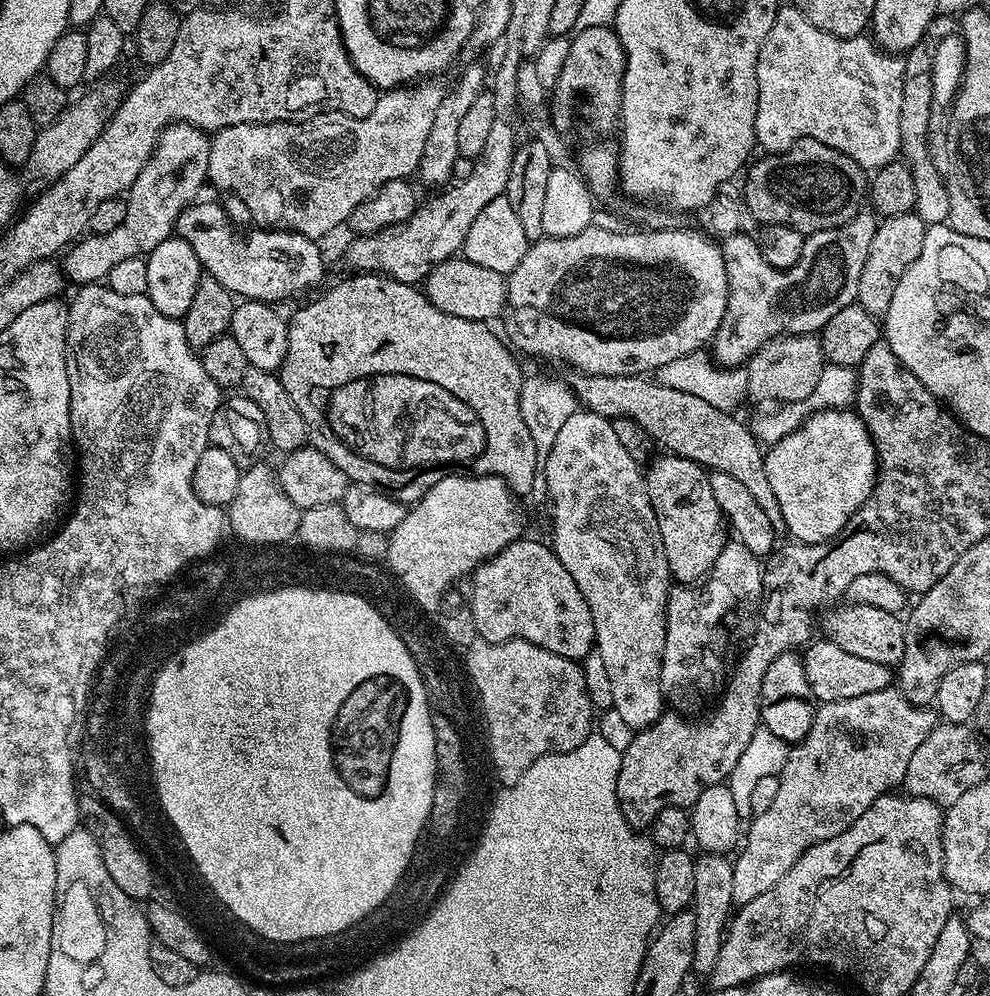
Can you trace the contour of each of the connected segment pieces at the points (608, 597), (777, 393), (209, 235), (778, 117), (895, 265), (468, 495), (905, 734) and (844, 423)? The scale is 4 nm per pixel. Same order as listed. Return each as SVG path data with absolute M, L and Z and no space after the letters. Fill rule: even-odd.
M578 410L570 414L570 419L562 426L558 439L550 454L542 462L542 484L548 487L548 496L552 499L552 540L550 547L556 557L570 570L570 578L574 578L578 590L582 590L582 598L586 598L586 606L590 606L590 614L594 618L594 634L596 635L595 651L600 652L600 664L604 667L604 676L608 679L608 688L612 691L611 707L618 711L628 726L635 730L648 728L666 711L666 693L662 682L662 646L666 642L666 610L668 609L668 594L670 591L670 577L666 550L662 546L662 534L658 530L658 518L650 506L648 485L641 465L630 456L629 451L622 446L622 442L614 434L612 420L606 416L599 416L587 410Z
M782 336L769 340L748 360L745 367L748 380L748 398L753 402L805 403L812 396L818 386L822 370L826 367L824 352L821 350L820 341L811 336Z
M193 202L176 220L175 235L180 236L186 242L190 242L194 254L198 254L198 262L201 269L207 275L213 276L226 290L232 292L233 297L246 300L262 300L265 304L279 305L279 300L292 296L295 292L304 292L315 284L324 280L324 256L320 253L320 244L308 236L303 236L291 230L256 230L243 240L239 236L237 226L232 224L228 211L223 203L200 204Z
M781 6L758 54L756 143L765 153L775 154L800 140L817 140L846 154L865 170L886 166L901 155L903 81L903 59L879 47L875 39L864 34L835 36L818 30L796 7Z
M915 211L897 216L885 216L874 230L874 242L870 242L870 254L866 258L866 266L862 266L862 278L858 278L858 294L856 299L869 314L883 318L890 310L890 301L894 299L894 286L898 286L898 278L914 266L914 258L922 254L922 241L926 239L928 225Z
M447 476L442 478L442 482L438 482L434 486L430 486L430 490L426 490L426 494L422 499L417 500L405 511L402 522L398 522L398 526L388 537L388 555L386 557L386 568L391 575L395 576L400 581L401 589L410 597L413 604L418 605L421 611L425 614L435 613L440 607L442 598L453 587L455 580L460 580L469 575L479 564L490 559L494 554L498 554L504 549L507 544L512 544L514 541L521 539L525 535L524 532L524 512L520 509L521 501L518 499L515 492L509 488L503 476Z
M889 686L874 694L858 694L858 698L821 703L816 709L816 717L806 738L789 747L786 766L778 777L780 785L777 786L768 809L758 813L756 821L749 828L747 825L742 847L735 853L737 856L734 856L732 865L733 905L739 906L750 902L758 894L766 894L766 890L770 890L770 886L774 886L774 882L778 882L778 878L782 878L782 874L786 874L786 870L798 862L807 848L842 834L842 830L866 814L868 807L877 798L895 789L892 788L895 784L896 787L903 785L910 758L914 758L914 750L926 742L926 734L930 734L937 723L937 713L931 707L911 704L896 686Z
M822 408L813 411L801 422L798 430L786 434L786 438L767 449L765 466L771 489L778 498L778 505L785 518L787 535L802 544L817 544L838 535L849 518L868 501L878 475L876 443L872 441L862 418L857 412L847 408Z

